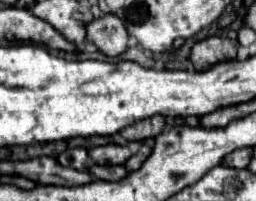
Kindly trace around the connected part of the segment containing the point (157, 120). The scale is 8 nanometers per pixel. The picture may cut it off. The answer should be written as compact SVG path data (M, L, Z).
M158 114L158 116L152 116L152 118L140 120L132 126L126 126L120 134L128 142L142 142L146 138L156 138L162 130L164 130L164 118L160 118L160 114Z

